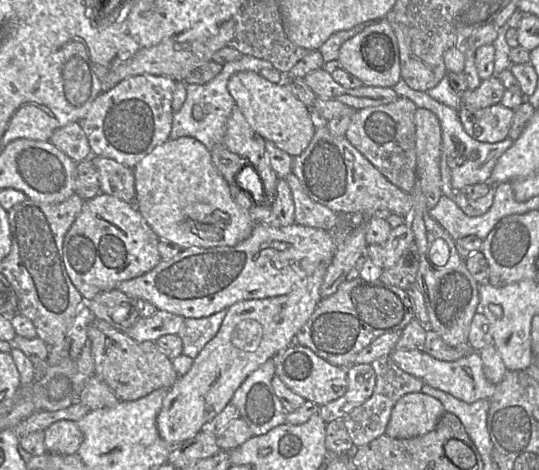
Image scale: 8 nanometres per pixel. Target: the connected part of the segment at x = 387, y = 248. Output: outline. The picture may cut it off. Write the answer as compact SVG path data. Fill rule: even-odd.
M401 225L392 229L385 243L368 245L365 257L382 269L391 268L412 243L414 243L412 226Z

